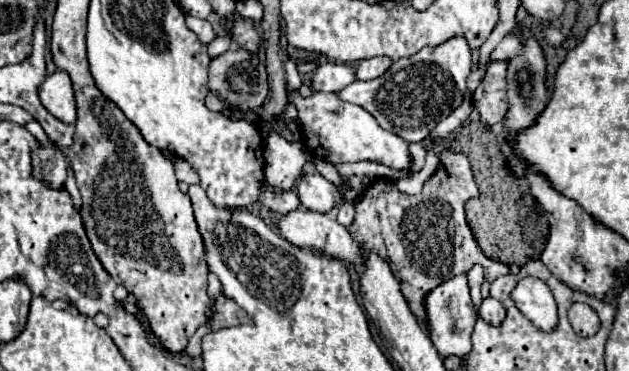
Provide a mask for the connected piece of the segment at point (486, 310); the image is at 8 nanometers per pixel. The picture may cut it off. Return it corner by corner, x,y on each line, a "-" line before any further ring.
486,297
486,299
482,301
480,317
482,317
484,321
488,321
488,323
492,323
492,325
498,325
498,323
502,323
504,315
506,315
506,311
504,311
504,307
502,307
502,303
500,303
498,299

